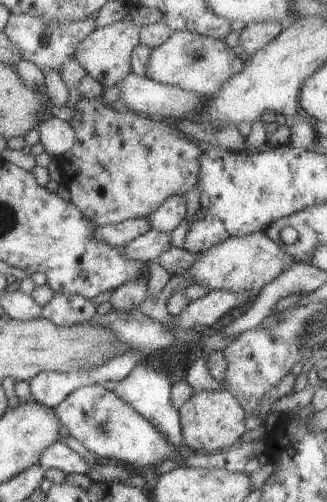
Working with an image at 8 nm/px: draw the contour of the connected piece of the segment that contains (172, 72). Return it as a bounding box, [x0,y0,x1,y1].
[145,30,244,97]

